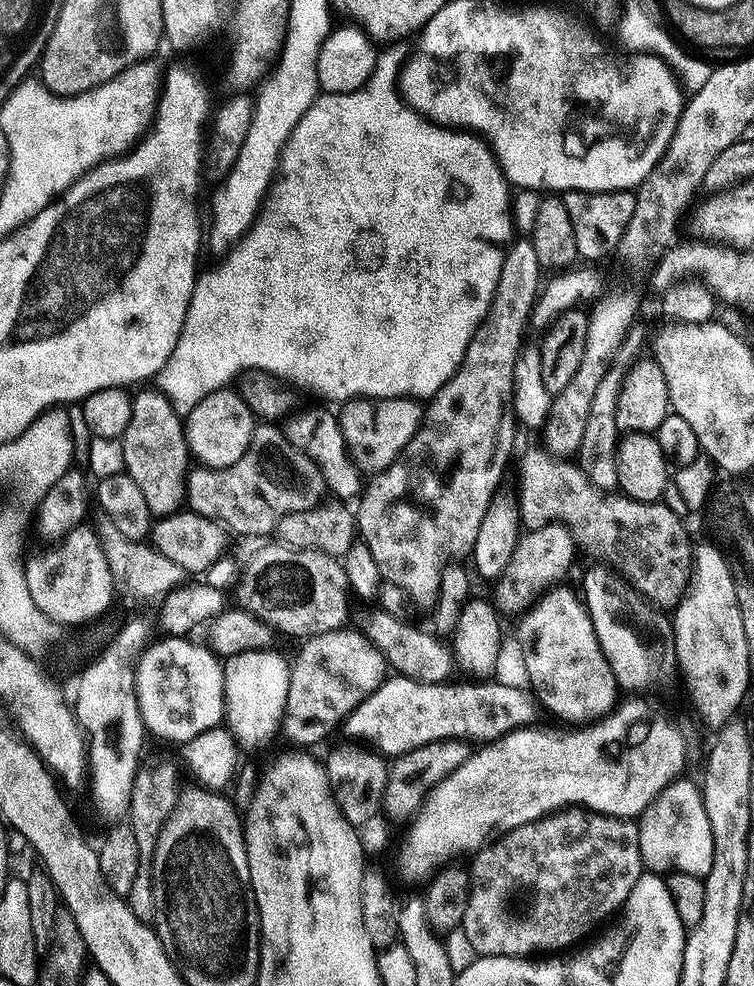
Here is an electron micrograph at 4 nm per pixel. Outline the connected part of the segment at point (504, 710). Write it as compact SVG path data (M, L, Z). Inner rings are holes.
M392 674L379 684L371 694L356 707L344 721L343 731L348 731L352 738L365 736L385 757L395 758L418 746L426 746L439 740L462 740L473 742L491 742L499 736L505 736L516 728L523 728L533 723L532 718L538 710L538 701L531 691L523 692L520 688L511 688L508 684L490 684L492 682L468 682L470 684L423 684L421 680L411 680L408 676Z

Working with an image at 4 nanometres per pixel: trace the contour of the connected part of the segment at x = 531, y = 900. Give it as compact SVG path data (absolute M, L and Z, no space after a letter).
M568 806L545 814L539 820L508 829L496 839L475 853L470 863L468 905L462 927L480 956L528 958L536 954L532 952L556 954L571 949L585 939L583 936L592 927L603 925L609 919L607 914L588 912L588 902L582 902L582 888L612 888L612 904L624 904L630 890L634 890L638 878L645 871L639 852L637 821L623 816L608 816L605 812L591 811L586 807Z

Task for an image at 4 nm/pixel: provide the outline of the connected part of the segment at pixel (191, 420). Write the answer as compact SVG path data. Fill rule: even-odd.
M221 390L206 394L194 406L194 410L186 413L184 420L184 437L188 443L188 451L196 456L205 468L225 468L234 466L242 454L252 444L252 431L258 427L257 417L242 402L240 393L235 390Z

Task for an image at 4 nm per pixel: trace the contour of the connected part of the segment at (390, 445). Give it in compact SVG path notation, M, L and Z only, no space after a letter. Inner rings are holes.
M406 396L353 398L339 405L338 419L352 463L361 473L375 474L391 466L422 423L422 404Z

